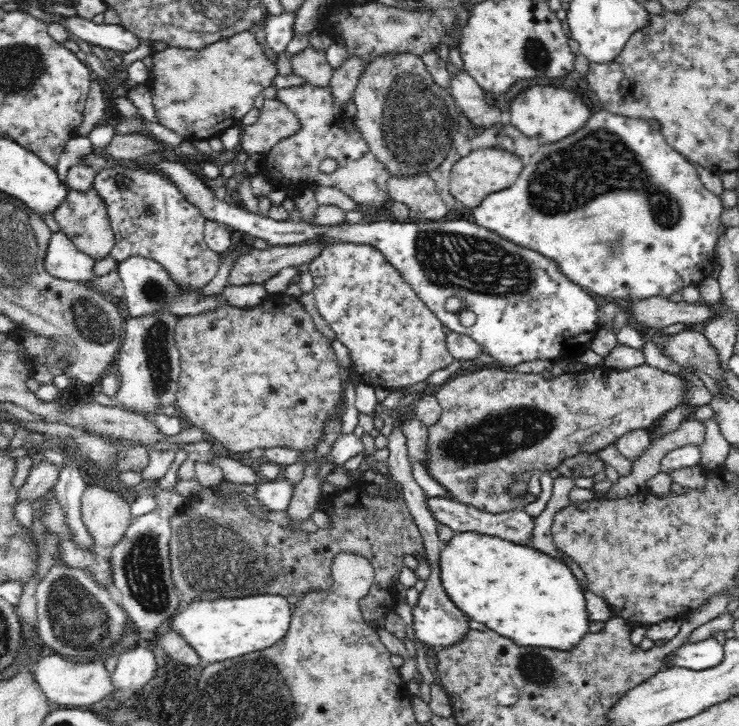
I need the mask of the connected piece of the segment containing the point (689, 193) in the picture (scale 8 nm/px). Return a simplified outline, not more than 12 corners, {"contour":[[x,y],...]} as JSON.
{"contour":[[644,119],[541,145],[472,218],[599,296],[716,265],[720,197]]}

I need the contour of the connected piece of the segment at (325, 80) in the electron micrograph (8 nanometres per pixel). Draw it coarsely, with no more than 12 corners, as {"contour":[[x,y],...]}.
{"contour":[[310,45],[290,54],[293,72],[314,87],[328,87],[333,68]]}

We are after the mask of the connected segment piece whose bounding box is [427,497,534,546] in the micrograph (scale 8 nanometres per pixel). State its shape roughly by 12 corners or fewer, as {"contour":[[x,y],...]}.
{"contour":[[428,498],[436,520],[533,546],[533,518],[524,510],[492,514],[452,498]]}

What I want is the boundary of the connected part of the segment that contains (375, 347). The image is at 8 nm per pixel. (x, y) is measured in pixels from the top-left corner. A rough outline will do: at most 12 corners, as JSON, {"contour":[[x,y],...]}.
{"contour":[[328,244],[315,304],[354,375],[404,389],[447,329],[375,246]]}

